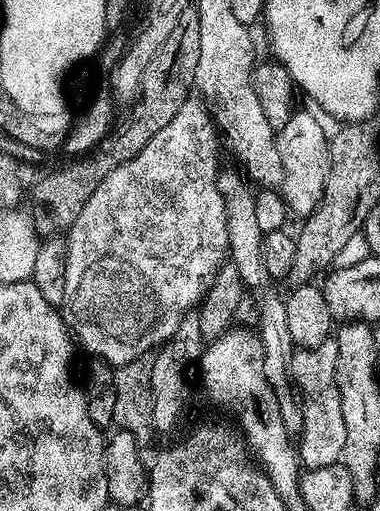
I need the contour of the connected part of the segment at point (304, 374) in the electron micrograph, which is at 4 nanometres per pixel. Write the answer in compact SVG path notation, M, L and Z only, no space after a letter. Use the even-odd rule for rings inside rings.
M335 338L317 347L297 350L292 357L292 378L304 405L304 430L298 441L298 454L305 468L341 462L346 445L346 421L342 421L342 401L336 384L338 345Z

